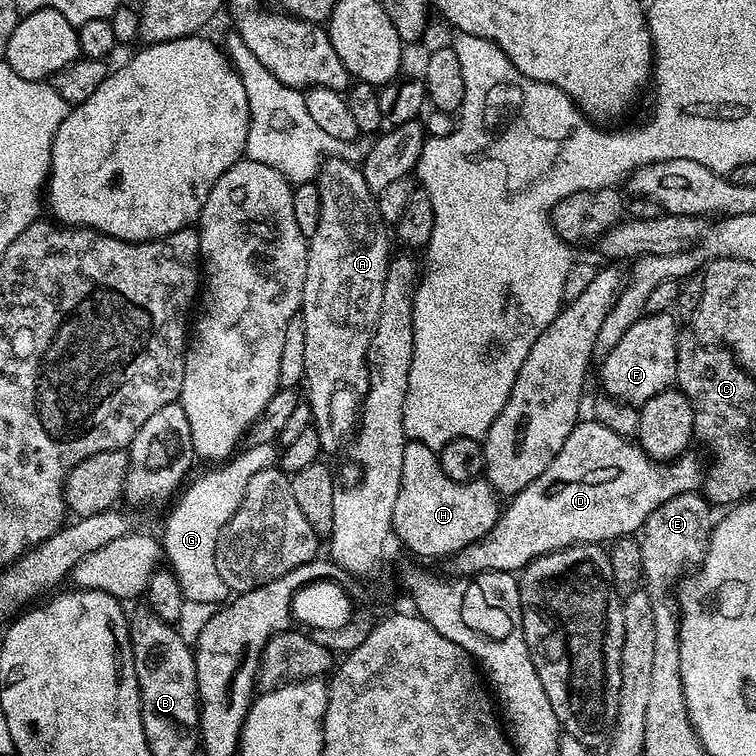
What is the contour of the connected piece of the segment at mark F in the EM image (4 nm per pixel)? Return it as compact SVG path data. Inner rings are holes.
M671 311L643 315L618 341L618 346L606 354L599 365L600 384L607 395L623 404L645 404L654 394L662 394L676 382L677 317ZM676 319L676 320L675 320Z

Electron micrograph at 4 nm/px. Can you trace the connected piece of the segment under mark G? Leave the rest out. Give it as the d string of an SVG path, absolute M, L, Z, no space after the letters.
M275 443L241 447L227 462L213 467L216 468L213 472L204 473L179 493L180 501L164 524L162 552L167 563L168 560L172 563L169 564L170 571L178 578L185 600L210 602L220 606L229 599L230 589L226 582L222 582L222 574L218 574L216 565L218 534L224 529L234 510L238 510L238 506L242 504L250 478L254 478L258 470L273 467L277 460L278 448Z

